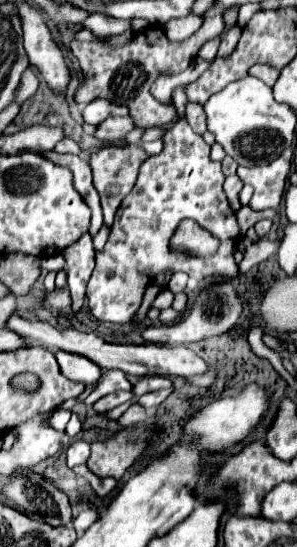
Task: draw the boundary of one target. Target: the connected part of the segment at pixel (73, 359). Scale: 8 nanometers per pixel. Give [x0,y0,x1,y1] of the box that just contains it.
[55,350,101,384]

